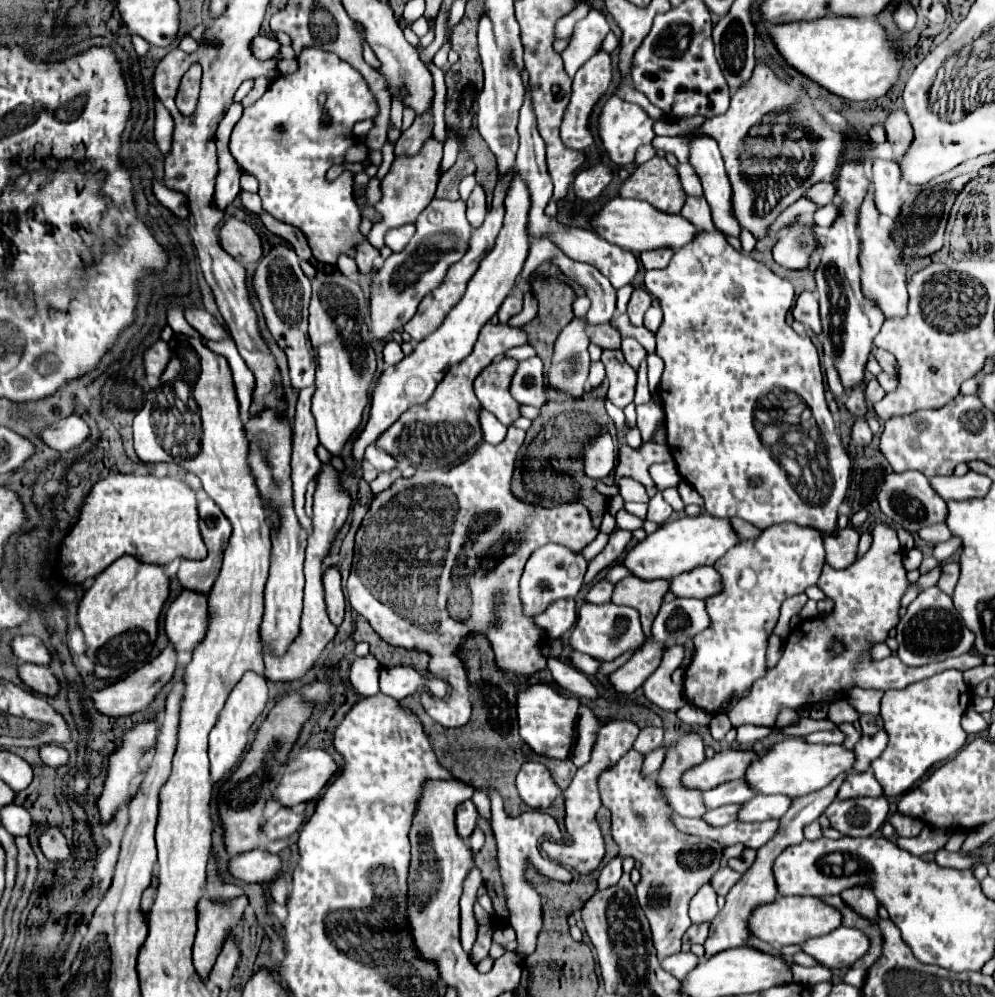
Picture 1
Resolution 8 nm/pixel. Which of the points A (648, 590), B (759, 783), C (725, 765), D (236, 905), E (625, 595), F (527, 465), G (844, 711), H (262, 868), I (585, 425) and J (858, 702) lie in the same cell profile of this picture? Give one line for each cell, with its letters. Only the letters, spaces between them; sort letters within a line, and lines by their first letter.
A E
B
C
D
F I
G
H
J

